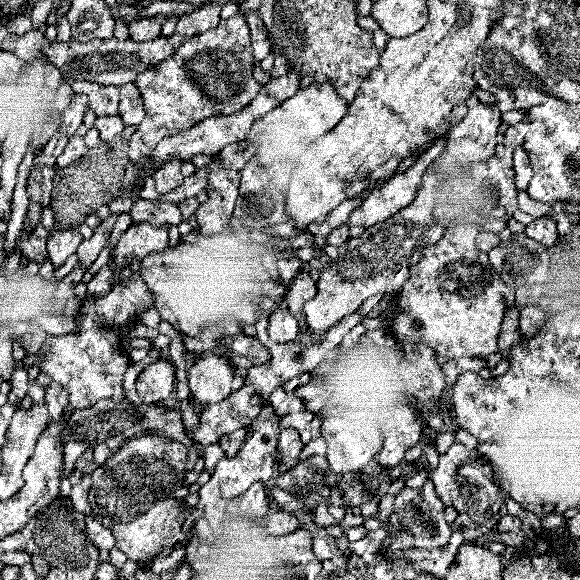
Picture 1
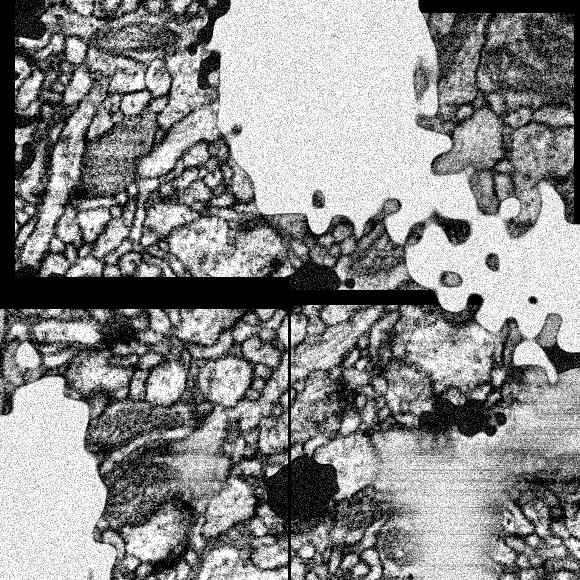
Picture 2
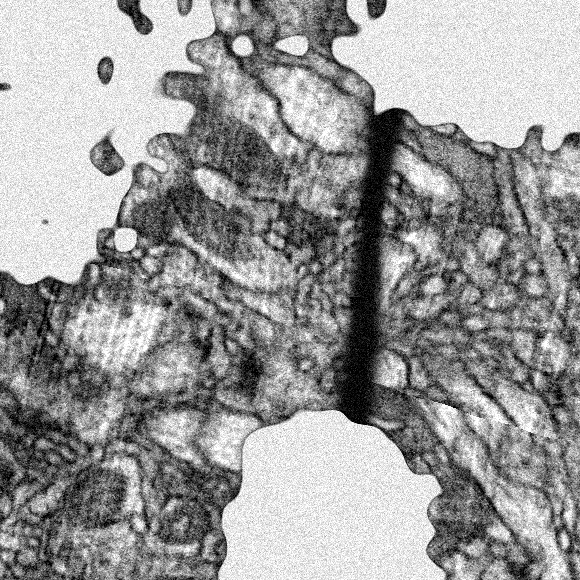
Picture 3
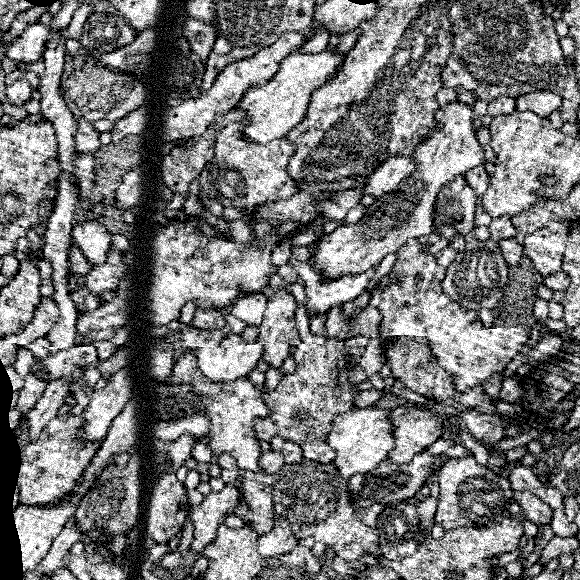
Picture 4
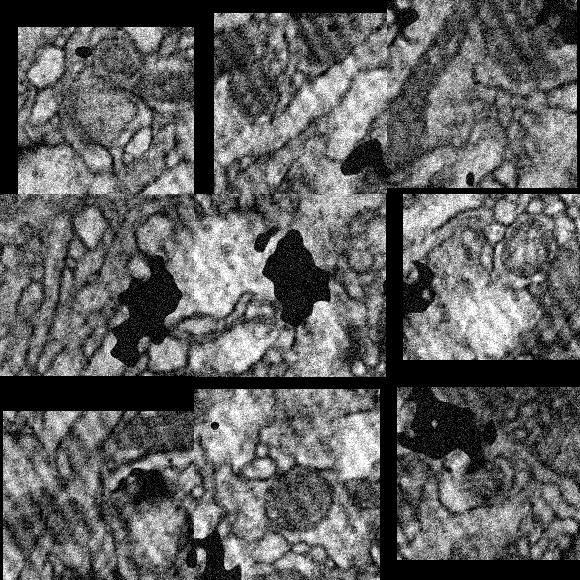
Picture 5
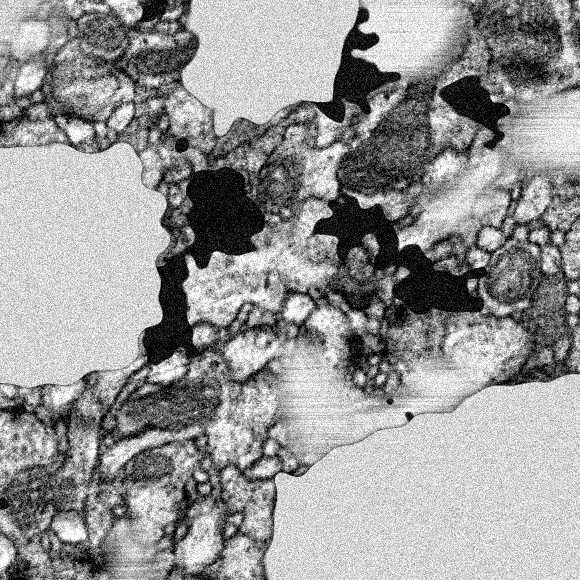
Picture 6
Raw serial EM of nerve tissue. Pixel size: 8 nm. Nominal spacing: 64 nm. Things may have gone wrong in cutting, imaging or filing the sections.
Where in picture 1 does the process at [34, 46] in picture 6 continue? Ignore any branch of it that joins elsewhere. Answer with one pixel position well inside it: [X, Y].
[6, 66]

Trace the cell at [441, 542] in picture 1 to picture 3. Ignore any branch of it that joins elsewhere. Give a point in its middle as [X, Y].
[175, 533]

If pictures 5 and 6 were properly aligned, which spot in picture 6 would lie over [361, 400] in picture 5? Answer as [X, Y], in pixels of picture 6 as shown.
[368, 398]

